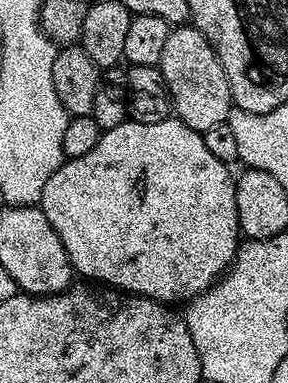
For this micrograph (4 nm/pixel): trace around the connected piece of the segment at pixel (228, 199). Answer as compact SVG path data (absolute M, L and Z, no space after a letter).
M158 117L154 121L155 123L127 121L116 125L116 129L103 131L100 141L96 141L96 146L89 153L84 153L84 157L66 159L60 165L60 169L56 169L52 177L48 177L48 185L44 185L40 206L44 217L48 217L52 229L56 229L68 253L70 263L79 276L90 281L97 281L107 287L116 287L119 291L129 291L131 295L143 295L158 303L179 305L178 303L185 304L208 290L226 274L233 264L234 254L240 246L236 189L234 188L236 179L233 174L230 176L231 168L225 163L216 161L216 156L208 150L208 145L204 145L202 132L194 131L188 125L184 125L177 117Z

